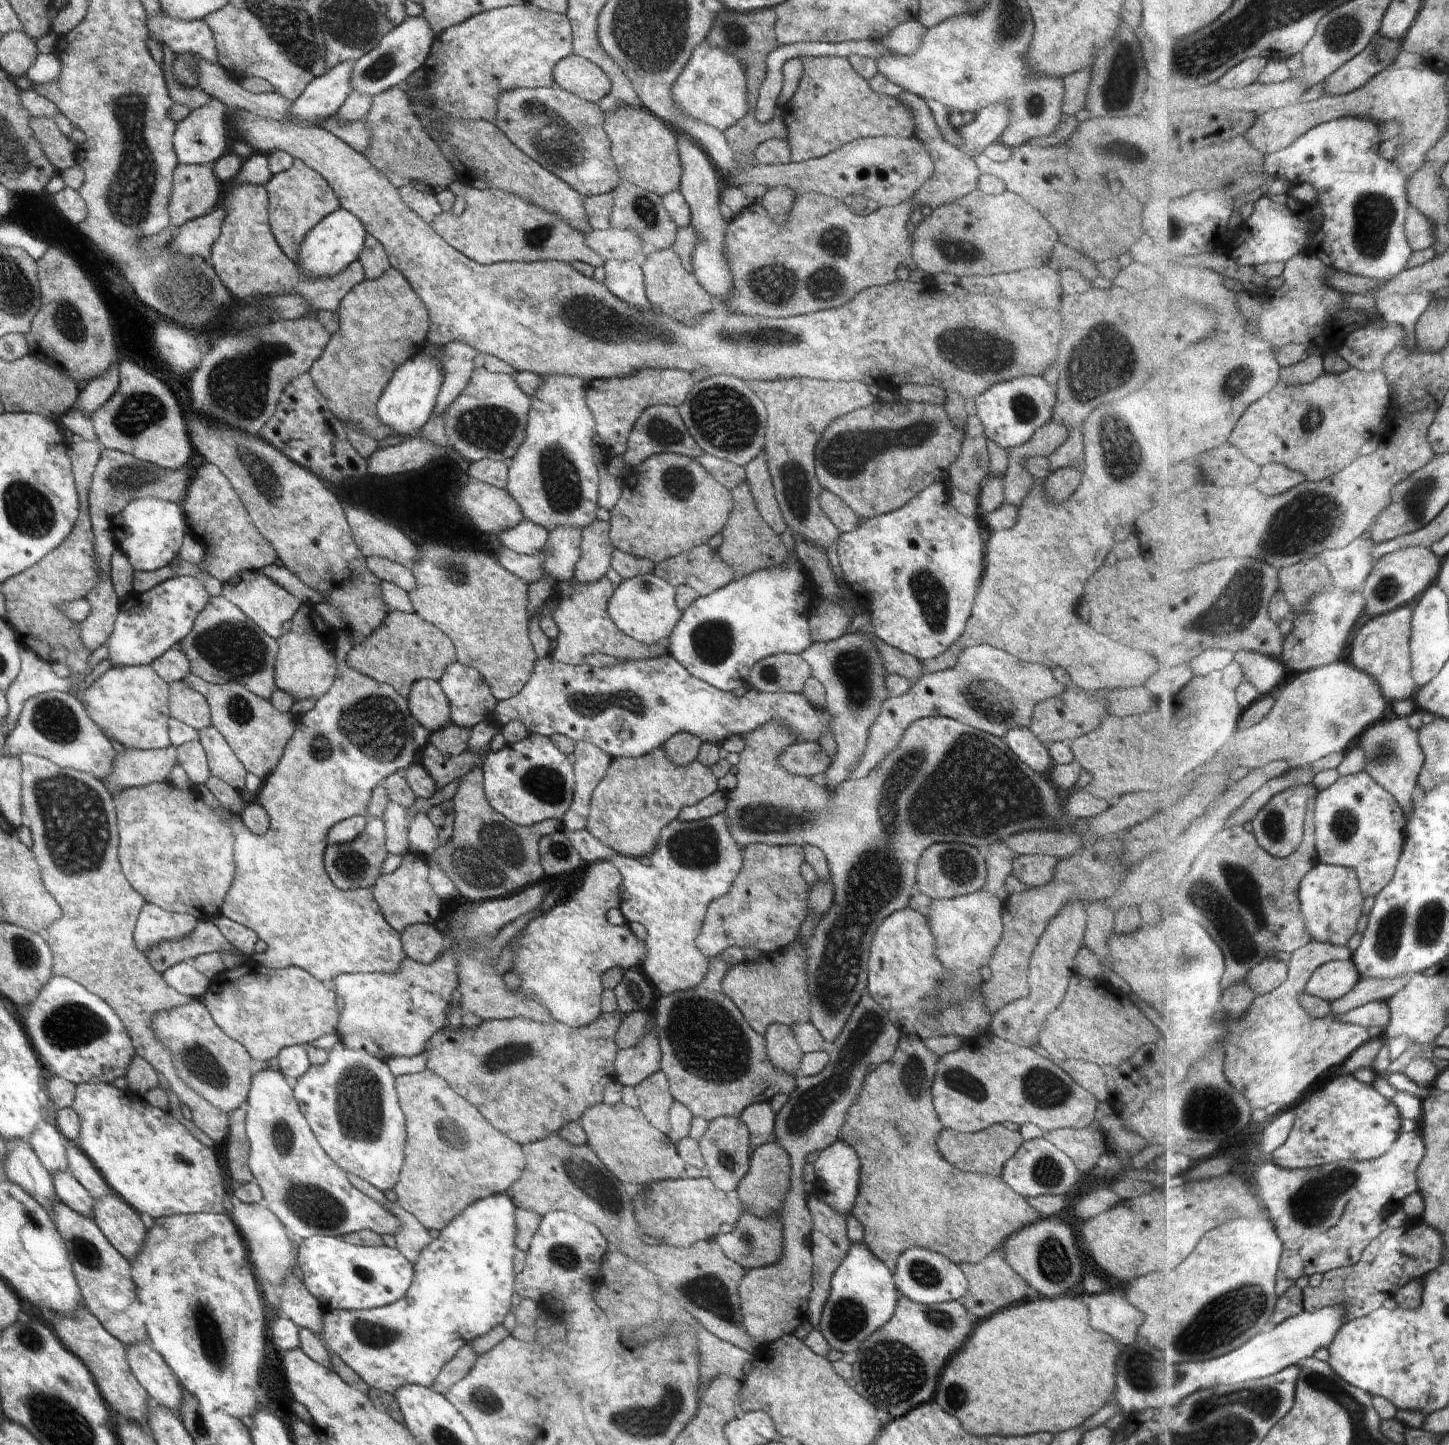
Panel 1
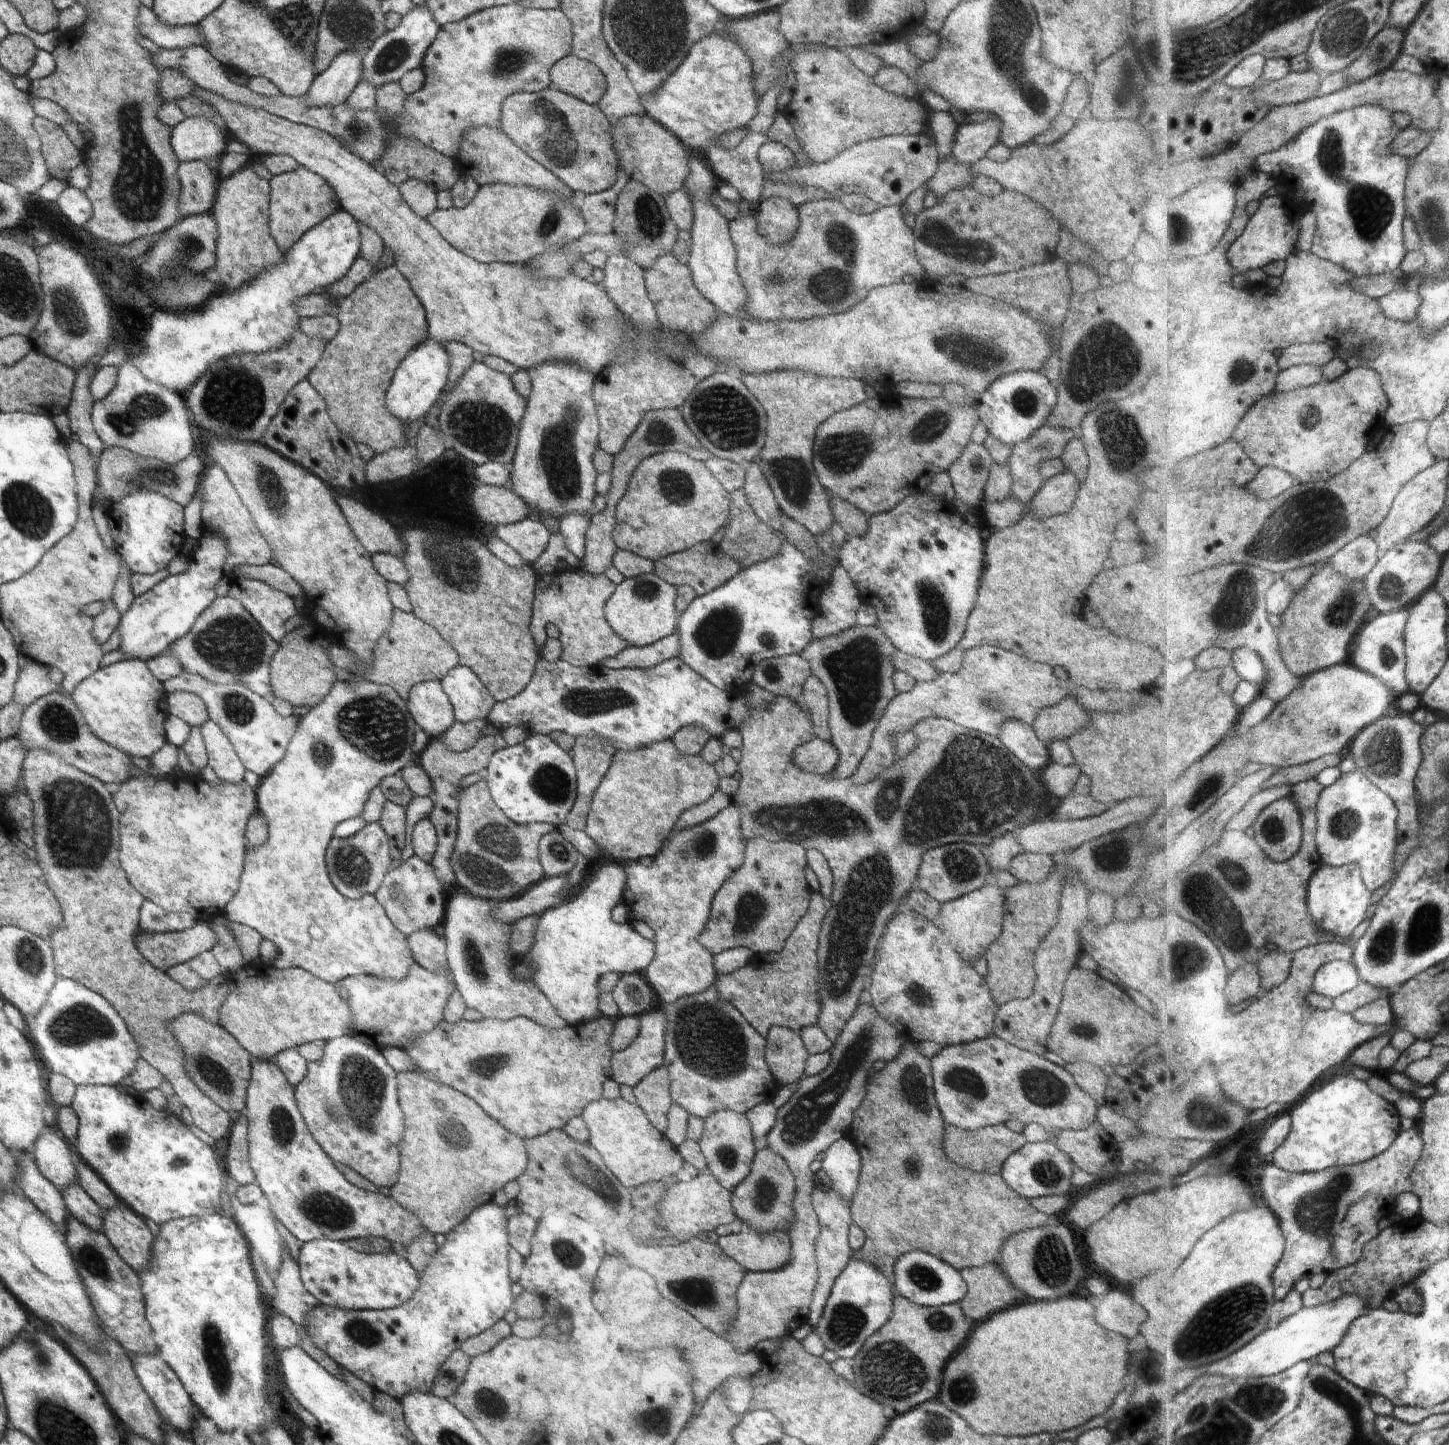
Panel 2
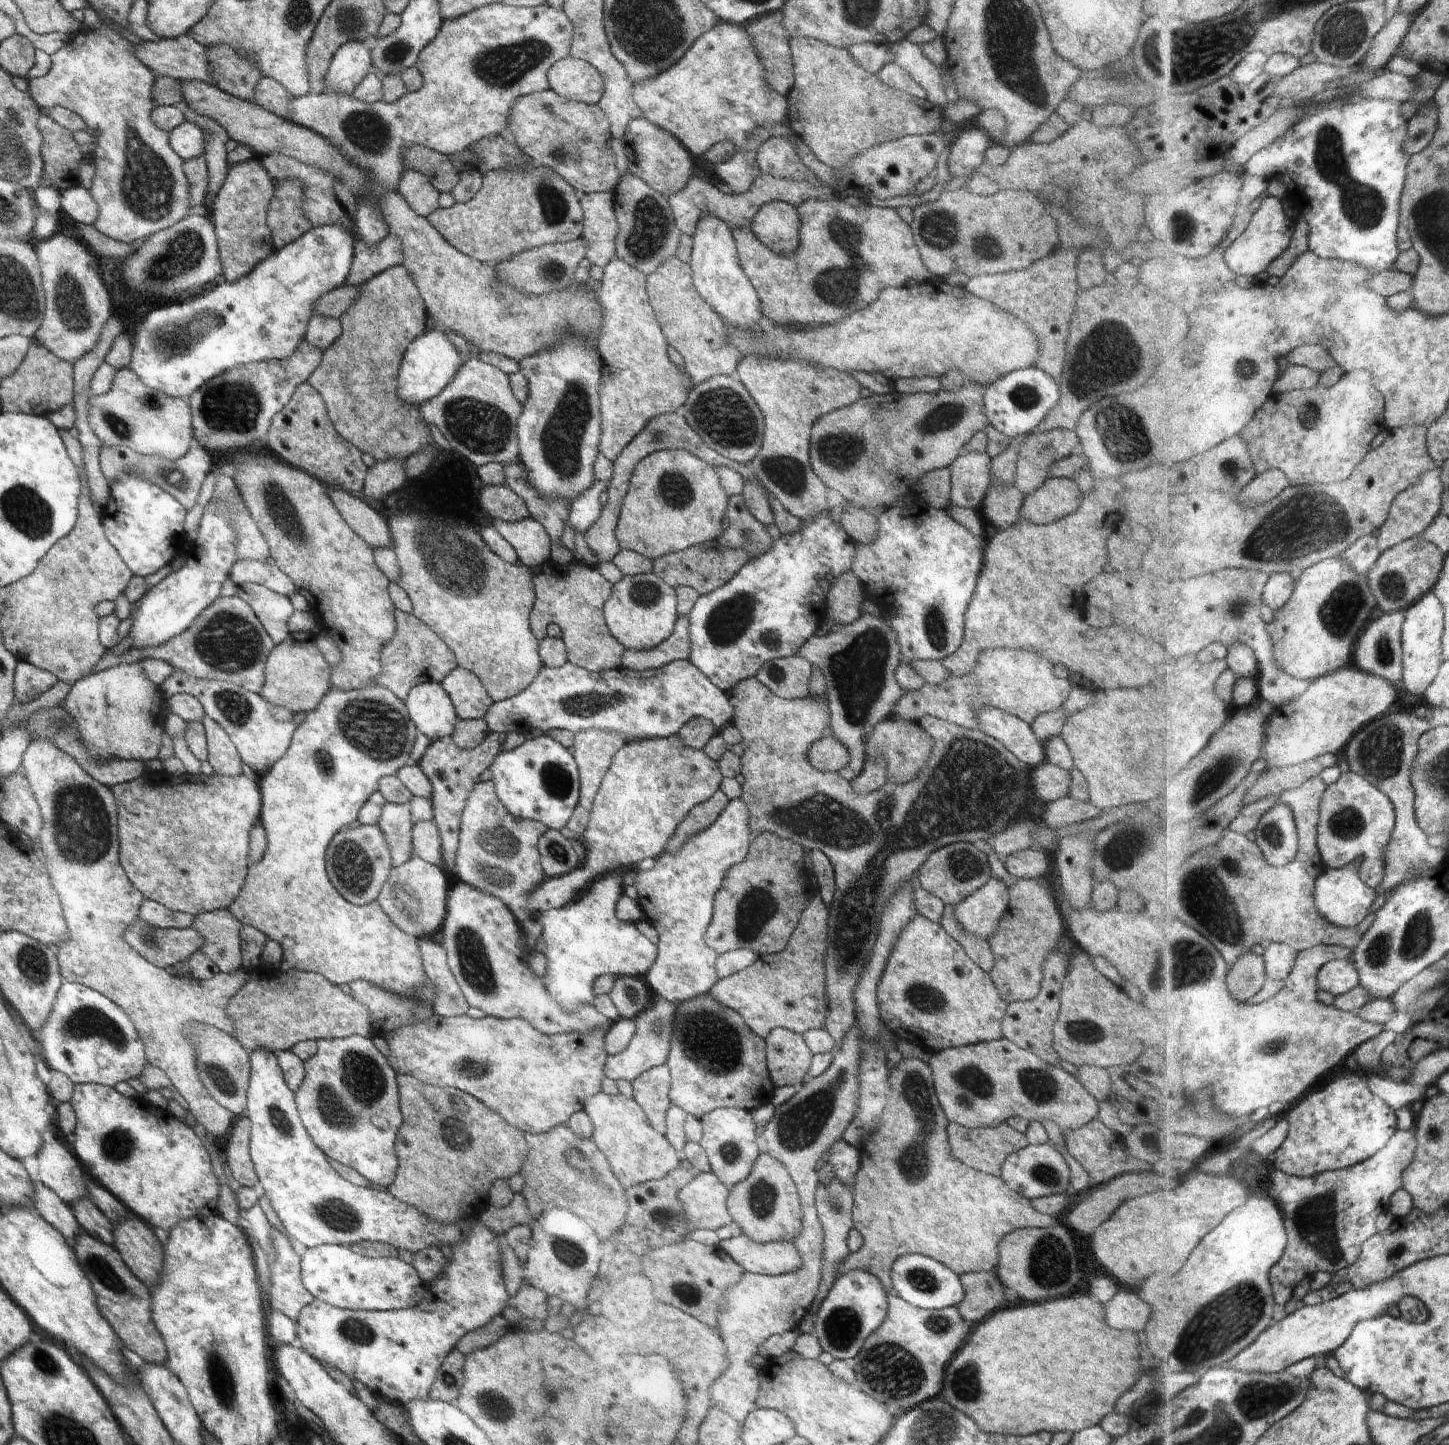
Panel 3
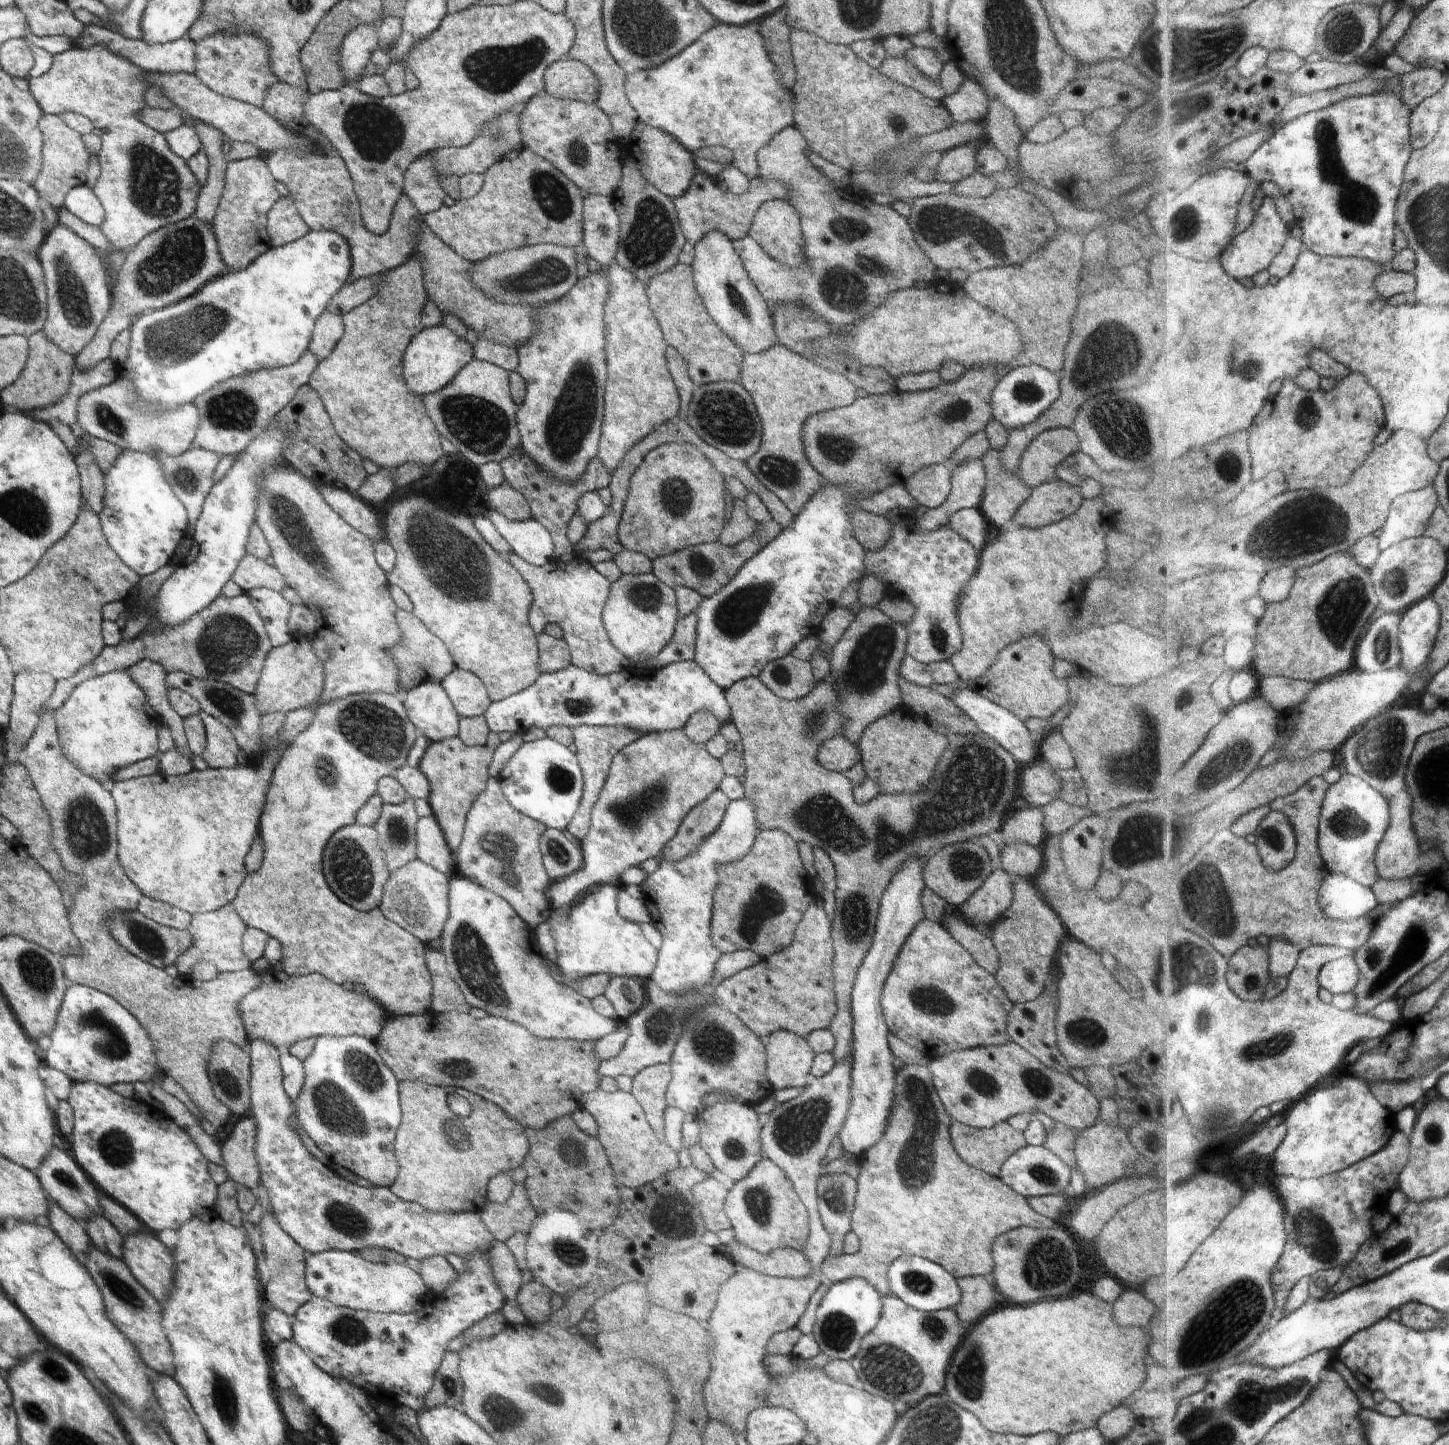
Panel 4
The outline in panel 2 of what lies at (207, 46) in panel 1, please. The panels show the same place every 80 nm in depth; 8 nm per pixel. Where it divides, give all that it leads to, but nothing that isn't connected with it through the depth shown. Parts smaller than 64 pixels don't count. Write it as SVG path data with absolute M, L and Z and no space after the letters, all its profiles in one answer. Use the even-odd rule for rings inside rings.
M140 5L135 16L136 28L142 37L155 42L159 48L173 49L202 45L203 37L195 26L169 27L156 18L152 9Z

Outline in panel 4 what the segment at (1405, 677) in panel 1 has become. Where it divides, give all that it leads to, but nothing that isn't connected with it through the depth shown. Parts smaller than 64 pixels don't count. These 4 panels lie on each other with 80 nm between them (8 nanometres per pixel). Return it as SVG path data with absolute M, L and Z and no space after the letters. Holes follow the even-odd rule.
M1384 613L1376 622L1372 622L1364 642L1359 643L1360 658L1357 666L1362 670L1400 670L1402 666L1401 626L1402 614Z

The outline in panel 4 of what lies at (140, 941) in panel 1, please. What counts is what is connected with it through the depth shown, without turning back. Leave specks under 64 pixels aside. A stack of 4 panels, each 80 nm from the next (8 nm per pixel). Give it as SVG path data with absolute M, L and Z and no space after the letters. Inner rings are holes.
M146 896L140 899L136 910L158 924L175 929L186 930L191 923L191 915L186 911Z

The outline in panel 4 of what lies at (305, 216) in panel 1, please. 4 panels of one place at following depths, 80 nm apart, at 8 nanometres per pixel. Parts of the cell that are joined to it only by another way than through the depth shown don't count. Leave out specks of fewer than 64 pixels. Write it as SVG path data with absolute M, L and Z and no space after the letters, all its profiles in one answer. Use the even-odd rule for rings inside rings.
M291 196L280 197L267 212L267 233L272 247L298 240L310 230L300 218Z

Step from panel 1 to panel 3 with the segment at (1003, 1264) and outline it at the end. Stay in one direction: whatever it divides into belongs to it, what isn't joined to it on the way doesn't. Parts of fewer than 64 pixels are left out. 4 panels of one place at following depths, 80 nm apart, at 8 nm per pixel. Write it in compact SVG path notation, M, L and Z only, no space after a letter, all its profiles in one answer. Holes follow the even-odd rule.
M996 1272L964 1273L959 1279L965 1295L955 1307L965 1321L974 1324L983 1321L1000 1306L1010 1306L1010 1301L1018 1298L999 1281Z

